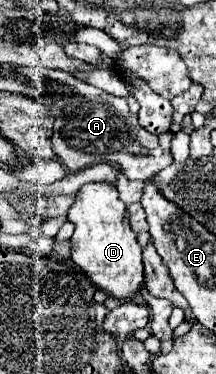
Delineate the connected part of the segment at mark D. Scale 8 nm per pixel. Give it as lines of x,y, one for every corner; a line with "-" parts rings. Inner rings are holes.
105,182
85,184
69,208
69,220
75,224
71,260
91,278
91,282
107,296
129,302
141,294
143,288
143,260
137,234
125,222
125,204
119,200
115,186

